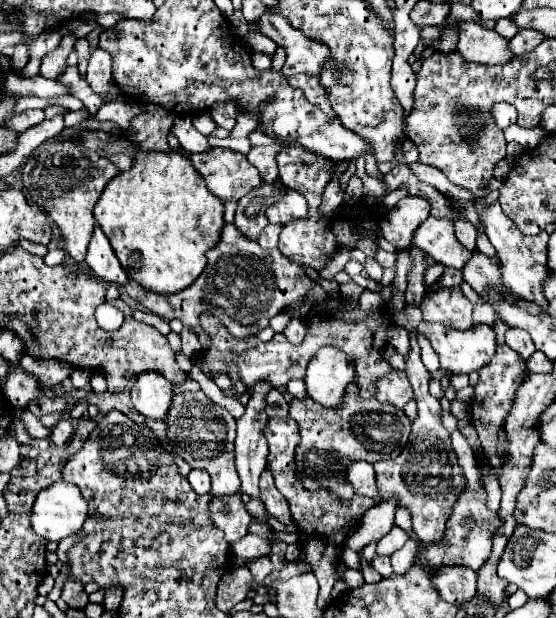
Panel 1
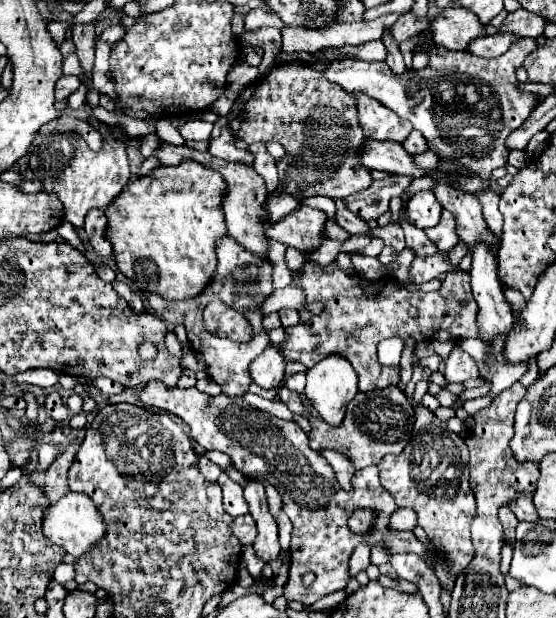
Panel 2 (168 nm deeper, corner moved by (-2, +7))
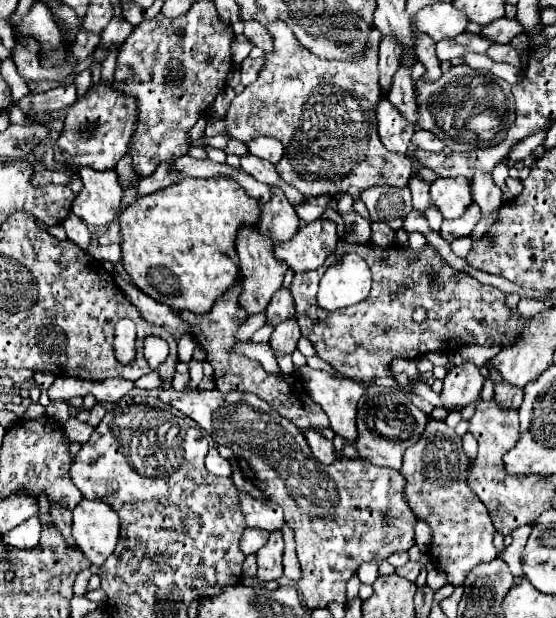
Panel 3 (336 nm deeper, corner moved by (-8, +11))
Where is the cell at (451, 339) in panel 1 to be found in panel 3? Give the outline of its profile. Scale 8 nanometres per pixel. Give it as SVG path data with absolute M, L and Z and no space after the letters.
M472 362L452 366L444 378L444 390L440 394L442 408L448 412L466 408L468 404L478 400L482 384L484 378Z

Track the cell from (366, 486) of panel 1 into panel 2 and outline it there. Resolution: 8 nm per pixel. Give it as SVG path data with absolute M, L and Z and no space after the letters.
M324 450L322 456L328 460L328 464L334 468L336 478L342 486L342 490L350 490L352 488L352 474L356 472L356 468L350 464L350 460L346 460L346 456L342 456L342 452L334 452L334 450Z

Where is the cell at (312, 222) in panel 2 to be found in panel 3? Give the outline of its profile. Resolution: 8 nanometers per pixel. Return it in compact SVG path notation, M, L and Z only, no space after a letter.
M314 220L298 230L298 234L274 248L276 260L284 262L292 272L310 272L324 264L336 252L338 234L336 224L328 220Z

